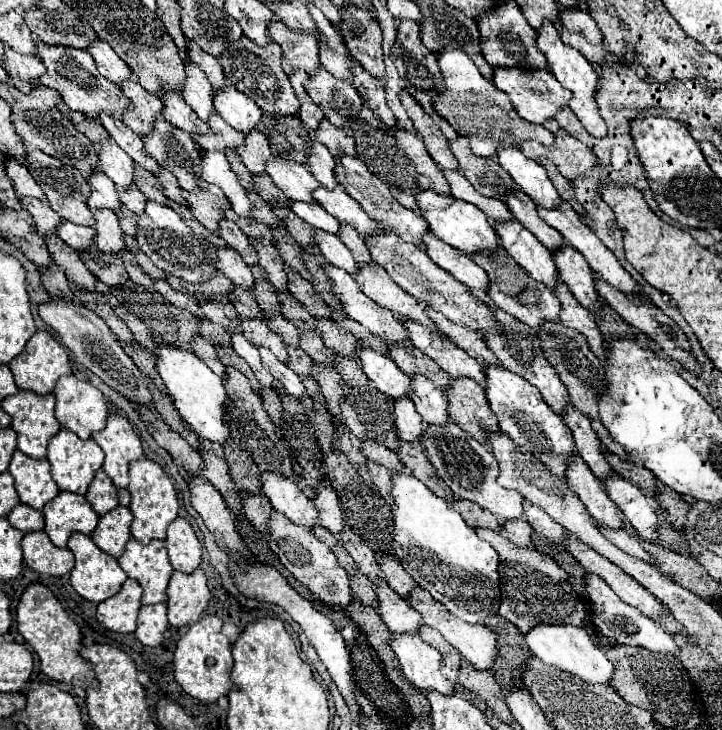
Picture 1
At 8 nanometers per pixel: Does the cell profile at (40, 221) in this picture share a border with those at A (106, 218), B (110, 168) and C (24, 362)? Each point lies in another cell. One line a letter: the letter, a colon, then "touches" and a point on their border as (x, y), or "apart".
A: apart
B: apart
C: apart

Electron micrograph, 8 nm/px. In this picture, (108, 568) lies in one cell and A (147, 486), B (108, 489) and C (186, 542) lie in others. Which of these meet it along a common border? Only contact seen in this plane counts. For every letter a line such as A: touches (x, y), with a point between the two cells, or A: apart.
A: apart
B: apart
C: apart

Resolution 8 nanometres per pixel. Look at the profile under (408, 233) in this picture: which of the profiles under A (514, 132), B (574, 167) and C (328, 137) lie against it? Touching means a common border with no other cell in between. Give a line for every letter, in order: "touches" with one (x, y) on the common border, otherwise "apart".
A: apart
B: apart
C: touches (344, 152)

